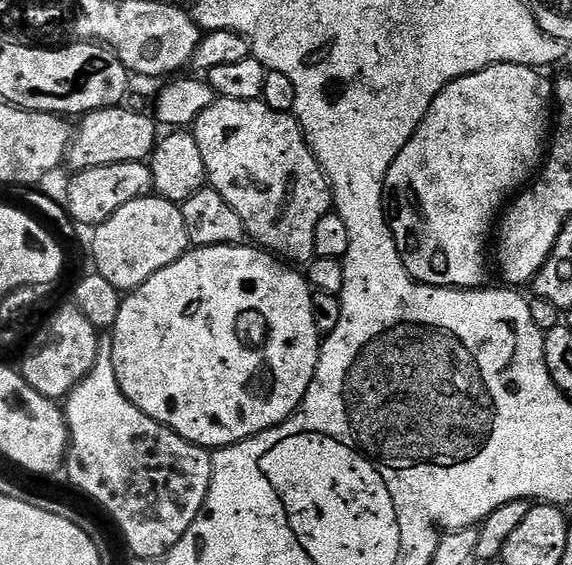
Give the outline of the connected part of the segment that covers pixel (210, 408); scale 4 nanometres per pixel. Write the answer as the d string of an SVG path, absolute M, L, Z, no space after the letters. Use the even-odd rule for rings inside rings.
M223 244L209 248L193 247L185 252L182 258L178 258L178 262L166 266L166 270L158 270L154 278L142 282L140 288L133 288L127 293L120 301L118 322L114 322L114 326L110 329L114 374L118 374L118 386L122 386L122 394L126 394L126 398L130 398L130 402L134 402L138 410L142 410L159 424L165 424L167 428L189 440L191 444L209 450L240 444L244 440L249 440L251 436L276 428L292 417L300 407L300 403L304 401L306 390L310 390L310 382L320 361L322 337L318 326L314 326L313 289L307 279L301 273L299 276L296 273L299 271L295 267L289 266L272 253L265 252L263 248L244 247L240 244Z

